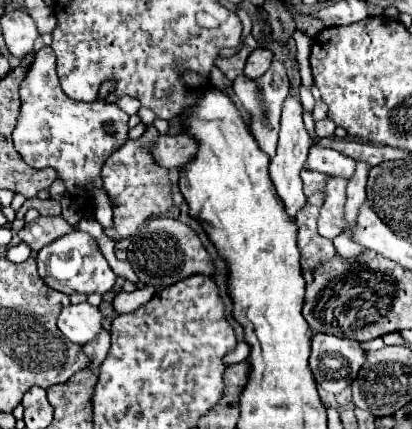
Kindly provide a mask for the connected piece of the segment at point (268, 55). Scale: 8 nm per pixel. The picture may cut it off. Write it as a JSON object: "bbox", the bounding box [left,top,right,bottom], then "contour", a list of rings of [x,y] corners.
{"bbox":[244,47,274,79],"contour":[[[256,47],[256,49],[250,53],[248,61],[246,61],[246,69],[244,69],[246,77],[256,79],[258,75],[266,73],[268,67],[272,65],[272,59],[274,59],[274,53],[272,53],[270,49],[266,49],[266,47]]]}

